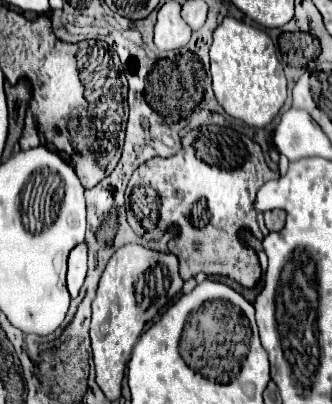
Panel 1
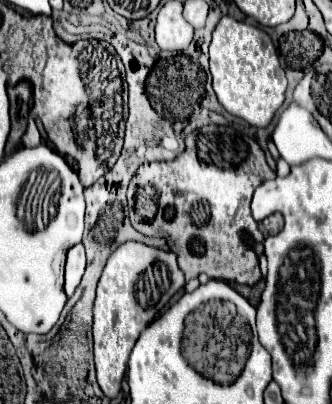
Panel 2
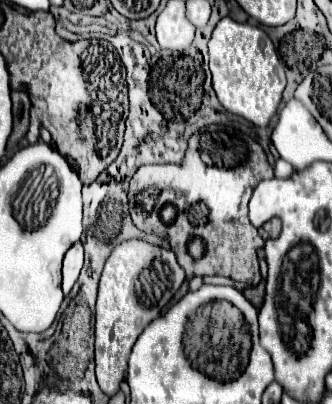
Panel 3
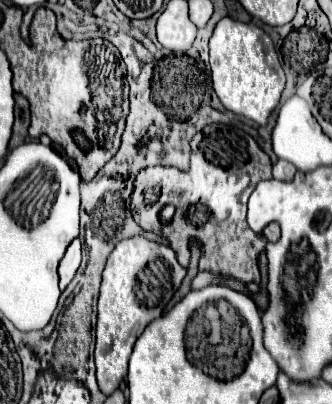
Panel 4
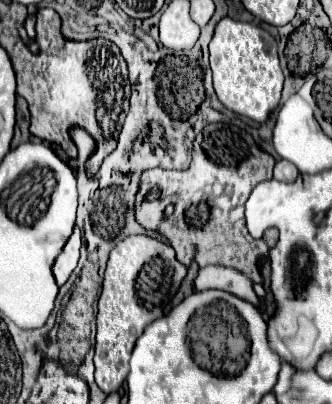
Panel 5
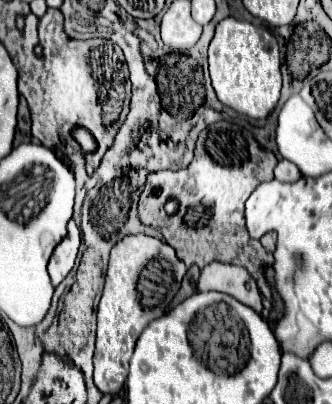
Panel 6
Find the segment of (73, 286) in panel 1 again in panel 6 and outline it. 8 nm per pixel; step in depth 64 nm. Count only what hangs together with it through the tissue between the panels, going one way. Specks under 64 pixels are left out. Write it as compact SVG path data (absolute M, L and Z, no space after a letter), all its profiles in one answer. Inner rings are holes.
M68 220L68 234L54 248L48 262L48 274L50 274L52 286L58 286L66 278L66 274L74 268L78 246L80 246L80 230L74 224L74 220Z

